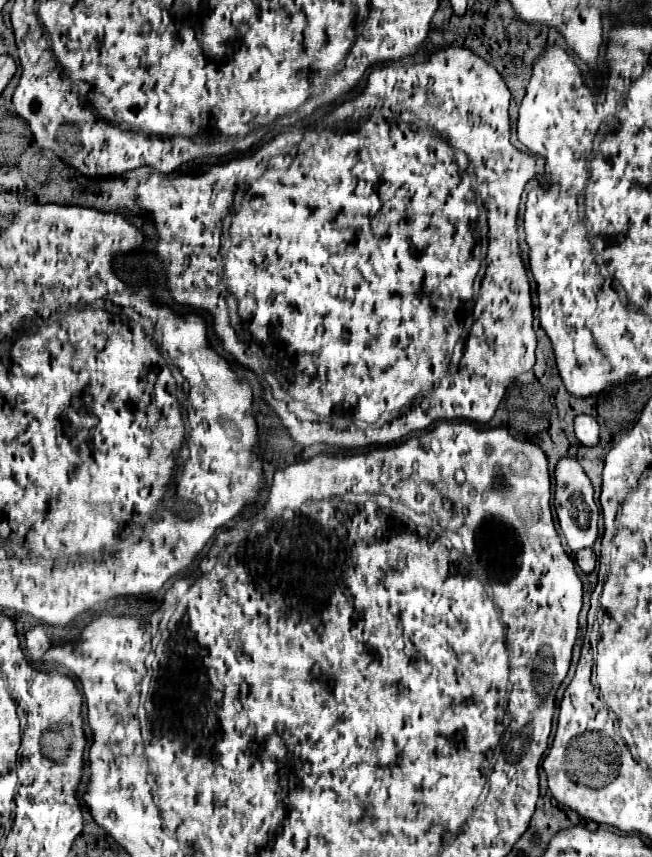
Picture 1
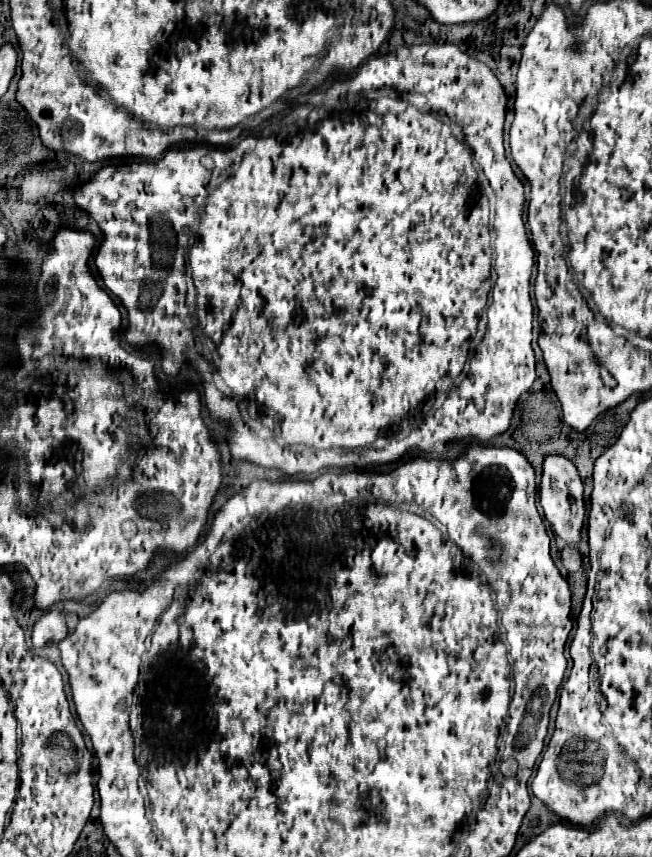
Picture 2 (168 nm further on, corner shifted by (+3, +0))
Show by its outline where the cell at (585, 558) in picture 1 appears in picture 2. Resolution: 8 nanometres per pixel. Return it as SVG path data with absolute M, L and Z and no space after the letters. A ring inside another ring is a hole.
M564 547L560 551L560 557L562 557L562 565L566 567L568 573L574 573L574 571L578 571L582 567L582 555L580 555L580 551L576 547Z

